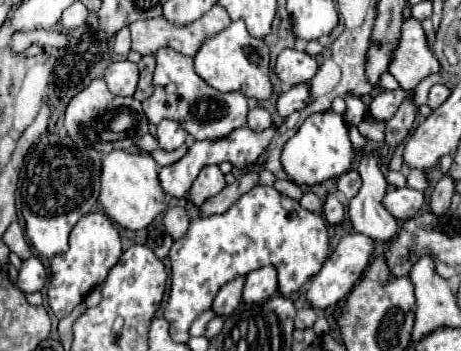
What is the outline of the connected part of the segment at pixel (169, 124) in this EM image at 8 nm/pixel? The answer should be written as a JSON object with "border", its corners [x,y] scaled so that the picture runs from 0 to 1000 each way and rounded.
{"border":[[[358,339],[341,356],[341,385],[336,390],[345,402],[345,425],[375,430],[406,402],[406,373],[384,345]]]}

